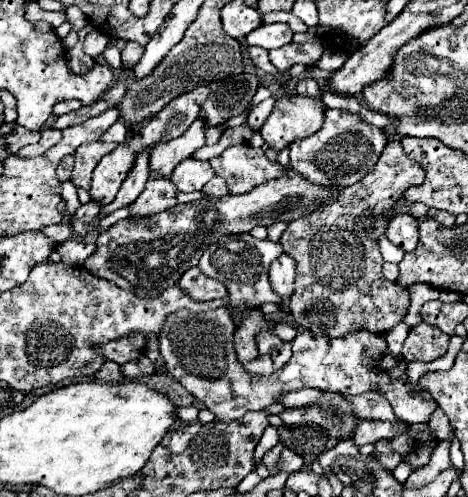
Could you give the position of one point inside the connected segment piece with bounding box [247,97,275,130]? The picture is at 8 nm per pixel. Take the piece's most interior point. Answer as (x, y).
(259, 114)

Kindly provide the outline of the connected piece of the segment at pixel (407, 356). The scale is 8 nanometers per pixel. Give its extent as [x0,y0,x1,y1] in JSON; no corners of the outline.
[403,324,449,362]

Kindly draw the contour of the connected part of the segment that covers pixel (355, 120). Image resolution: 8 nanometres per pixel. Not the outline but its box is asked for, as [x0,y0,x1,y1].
[291,110,387,188]

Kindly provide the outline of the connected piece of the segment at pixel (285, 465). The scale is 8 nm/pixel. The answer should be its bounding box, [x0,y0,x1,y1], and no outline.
[279,448,303,474]

